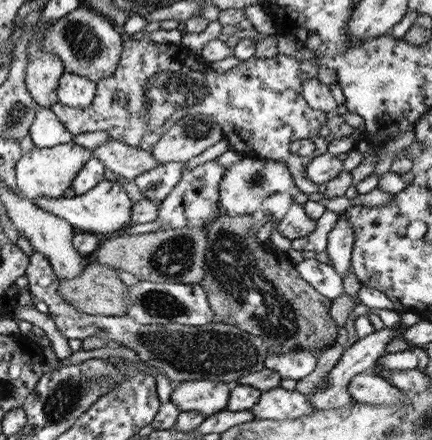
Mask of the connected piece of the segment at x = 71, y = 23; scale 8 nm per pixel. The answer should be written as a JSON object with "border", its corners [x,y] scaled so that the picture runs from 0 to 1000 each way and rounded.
{"border":[[[181,14],[109,64],[95,91],[93,120],[113,114],[141,132],[153,161],[227,186],[264,168],[289,86],[259,45],[218,23]]]}

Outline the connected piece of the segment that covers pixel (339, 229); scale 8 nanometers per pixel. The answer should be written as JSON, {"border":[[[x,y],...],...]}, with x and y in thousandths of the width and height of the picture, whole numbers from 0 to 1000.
{"border":[[[787,484],[787,495],[775,505],[775,516],[759,530],[757,566],[764,602],[775,618],[796,632],[810,616],[813,573],[822,548],[819,520],[801,486]]]}

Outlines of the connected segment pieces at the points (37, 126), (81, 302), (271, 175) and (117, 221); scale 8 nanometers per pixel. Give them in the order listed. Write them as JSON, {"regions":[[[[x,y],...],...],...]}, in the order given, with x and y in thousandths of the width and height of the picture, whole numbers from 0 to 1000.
{"regions":[[[[90,239],[67,302],[79,334],[86,336],[118,336],[171,316],[171,307],[146,291],[118,245]]],[[[208,598],[167,634],[137,634],[134,648],[146,680],[199,714],[278,718],[292,714],[303,693],[299,652],[273,632],[269,614],[229,598]]],[[[572,352],[556,368],[546,368],[542,377],[523,382],[523,395],[519,395],[514,414],[507,416],[507,430],[512,482],[532,491],[565,491],[583,486],[583,482],[597,482],[597,477],[588,477],[588,468],[602,468],[611,450],[630,445],[644,432],[657,432],[667,445],[676,445],[681,461],[694,464],[694,468],[715,457],[715,445],[690,432],[692,427],[681,414],[676,395],[671,395],[671,386],[662,382],[657,368],[595,357],[581,361]]],[[[250,409],[231,414],[204,439],[169,450],[125,455],[125,450],[97,445],[97,450],[83,450],[74,459],[106,484],[155,500],[169,518],[185,518],[190,527],[227,532],[238,541],[264,536],[273,523],[308,509],[303,495],[310,461],[301,457],[282,423]]]]}

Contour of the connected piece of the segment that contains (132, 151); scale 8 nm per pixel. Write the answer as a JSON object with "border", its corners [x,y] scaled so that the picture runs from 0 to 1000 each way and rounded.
{"border":[[[262,316],[211,345],[211,357],[227,361],[245,386],[285,400],[296,411],[313,409],[370,375],[347,343],[301,334]]]}

